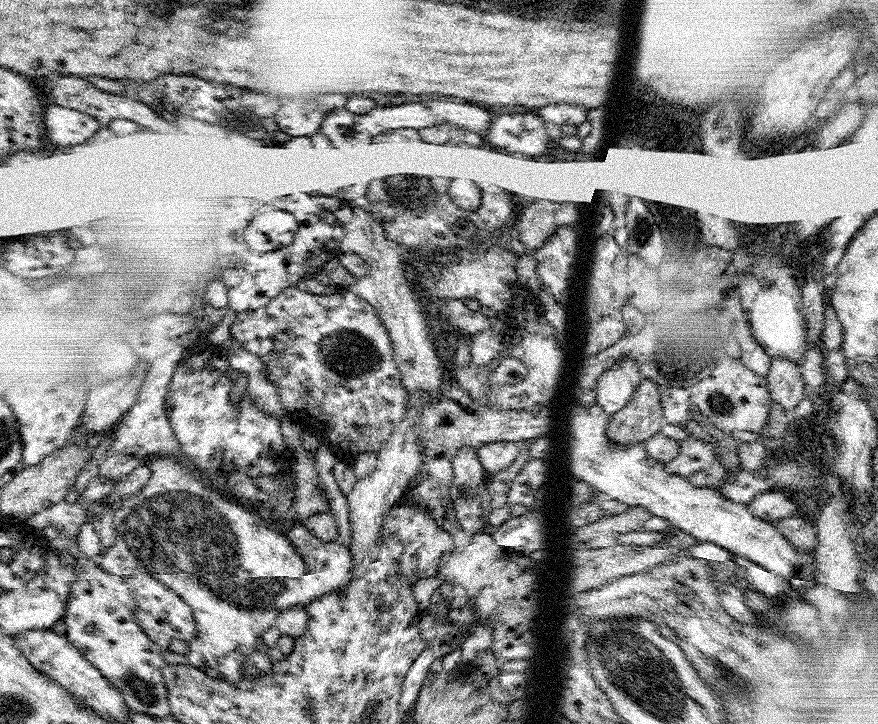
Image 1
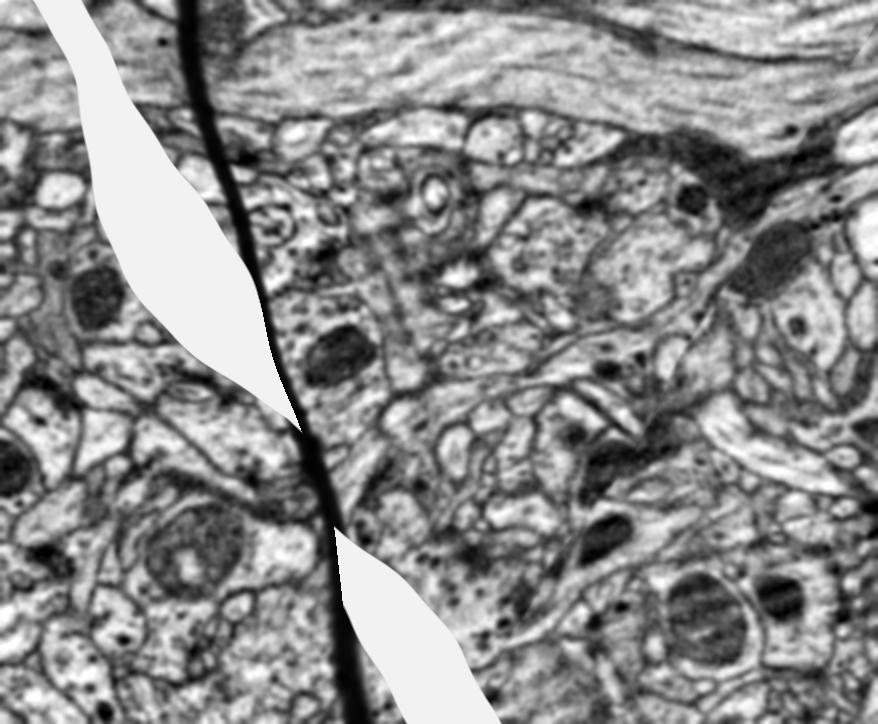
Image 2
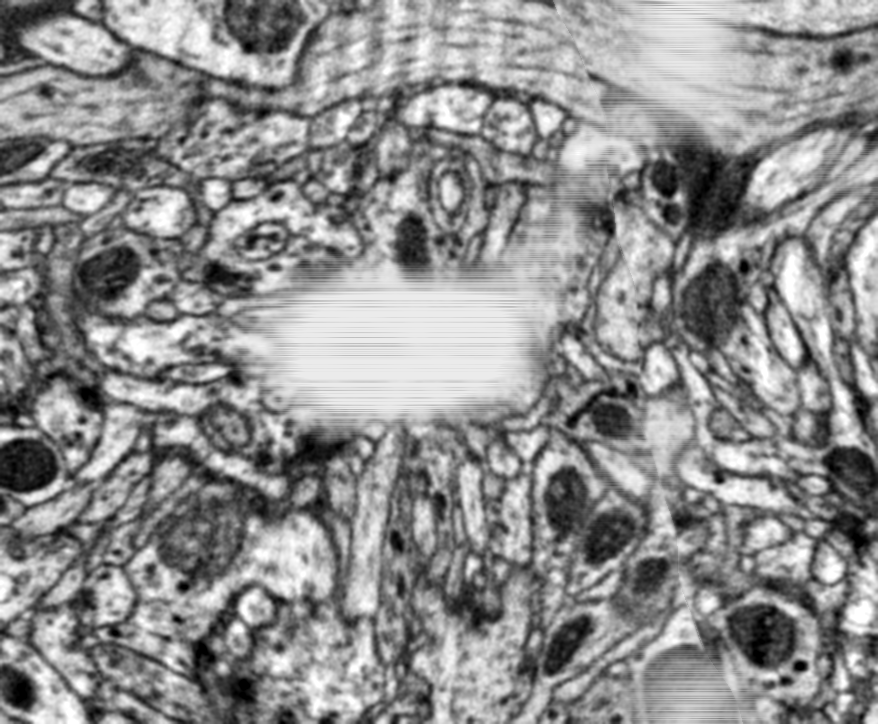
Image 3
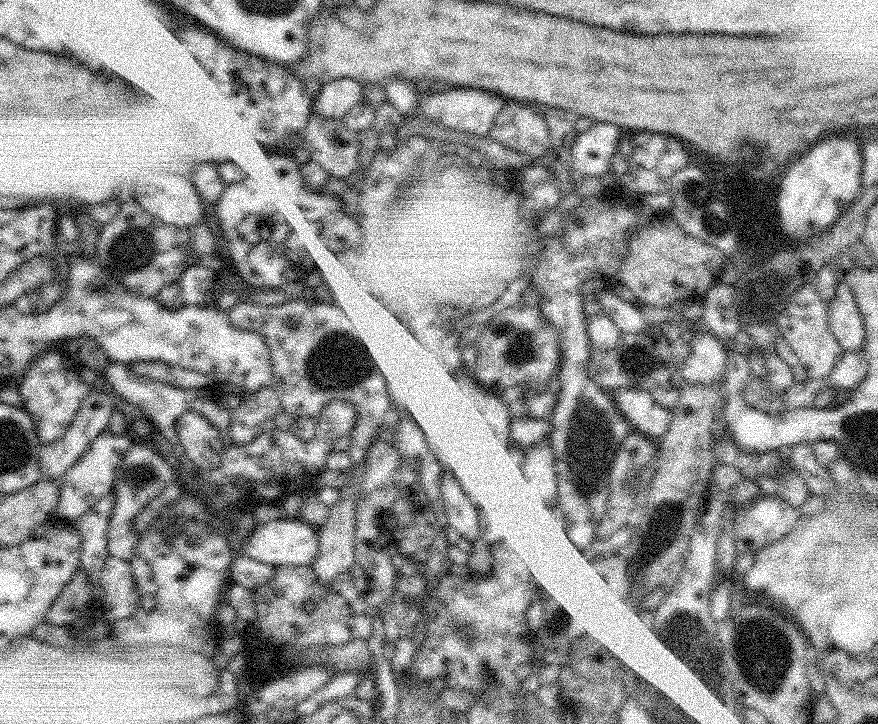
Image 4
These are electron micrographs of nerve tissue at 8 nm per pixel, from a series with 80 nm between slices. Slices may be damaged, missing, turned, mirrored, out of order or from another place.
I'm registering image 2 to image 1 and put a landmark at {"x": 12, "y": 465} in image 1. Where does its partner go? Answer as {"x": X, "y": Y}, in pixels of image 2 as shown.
{"x": 29, "y": 491}

